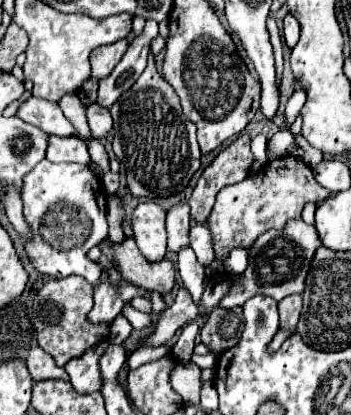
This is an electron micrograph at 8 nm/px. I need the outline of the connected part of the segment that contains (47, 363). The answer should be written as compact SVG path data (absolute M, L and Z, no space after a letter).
M40 347L30 351L30 355L26 359L26 367L32 375L32 381L46 381L46 379L68 381L68 375L66 375L64 367L58 367L54 363L54 359L46 351L42 351Z

